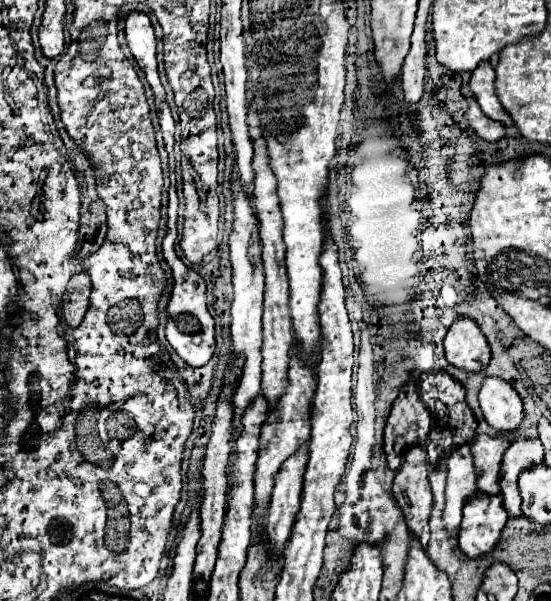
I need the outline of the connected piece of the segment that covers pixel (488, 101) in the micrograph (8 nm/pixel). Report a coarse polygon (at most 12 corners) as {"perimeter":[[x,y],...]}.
{"perimeter":[[482,62],[470,88],[482,112],[504,126],[514,120],[498,100],[494,68]]}

